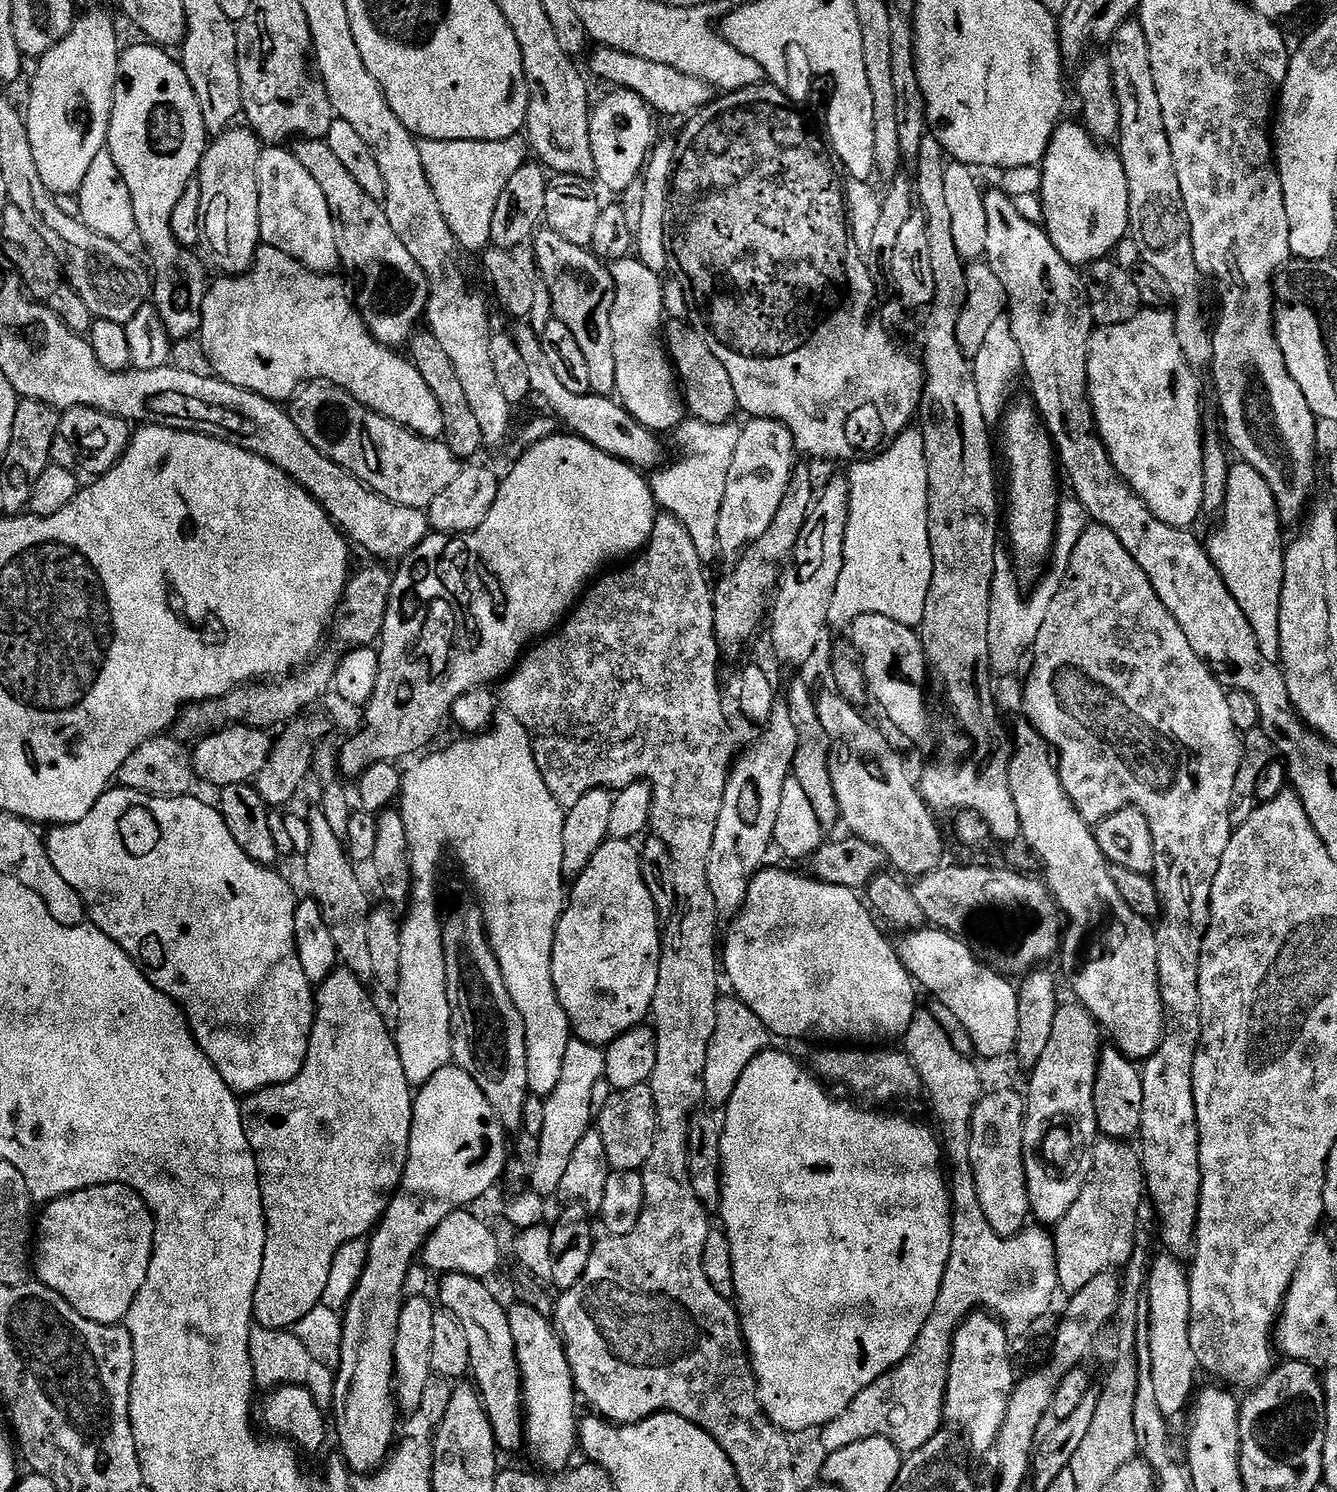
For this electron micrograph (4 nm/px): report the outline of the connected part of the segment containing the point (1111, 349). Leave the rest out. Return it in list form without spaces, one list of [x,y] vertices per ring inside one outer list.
[[[1144,308],[1137,316],[1130,318],[1121,324],[1105,324],[1097,327],[1090,338],[1088,347],[1088,397],[1092,403],[1092,413],[1096,419],[1096,428],[1100,441],[1106,446],[1110,454],[1112,464],[1122,474],[1122,478],[1146,502],[1148,509],[1166,526],[1175,528],[1193,527],[1192,523],[1202,516],[1202,415],[1200,416],[1200,380],[1197,369],[1191,368],[1186,362],[1186,354],[1182,354],[1182,346],[1178,346],[1178,334],[1176,333],[1176,318],[1171,311],[1159,308]]]

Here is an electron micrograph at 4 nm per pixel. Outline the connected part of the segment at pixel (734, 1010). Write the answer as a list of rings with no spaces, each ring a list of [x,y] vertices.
[[[732,994],[717,1000],[714,1038],[710,1038],[710,1050],[706,1054],[704,1100],[717,1106],[727,1104],[734,1094],[734,1086],[738,1086],[738,1078],[742,1078],[746,1066],[754,1062],[756,1055],[769,1047],[768,1040],[768,1027],[758,1018],[758,1014],[754,1014],[754,1010],[750,1010],[750,1006]]]

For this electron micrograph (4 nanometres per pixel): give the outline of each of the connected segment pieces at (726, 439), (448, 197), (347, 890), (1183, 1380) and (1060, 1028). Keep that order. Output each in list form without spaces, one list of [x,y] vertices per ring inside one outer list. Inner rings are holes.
[[[685,419],[684,423],[674,429],[676,444],[684,451],[684,457],[677,464],[670,465],[669,468],[661,467],[659,470],[653,471],[650,476],[652,496],[657,505],[667,515],[678,518],[678,522],[682,522],[682,526],[686,526],[690,539],[694,542],[694,550],[698,550],[698,558],[706,566],[711,565],[712,559],[717,559],[720,551],[718,546],[718,510],[722,510],[722,494],[726,494],[726,474],[730,474],[730,462],[734,462],[734,449],[738,446],[740,429],[741,425],[736,422],[707,424],[701,420]]]
[[[511,136],[509,140],[420,140],[419,146],[430,190],[434,190],[434,198],[438,198],[438,206],[442,206],[442,214],[461,249],[483,253],[490,244],[495,207],[514,172],[529,159],[529,145],[520,136]]]
[[[313,810],[307,813],[306,819],[310,830],[310,850],[302,857],[302,864],[308,888],[312,891],[309,892],[311,899],[318,902],[318,910],[322,910],[322,918],[326,918],[326,927],[330,930],[330,938],[334,938],[339,963],[358,979],[371,981],[374,969],[367,939],[370,903],[364,893],[364,884],[356,873],[357,865],[348,856],[342,837],[334,834],[330,822],[326,822],[324,812]]]
[[[1171,1254],[1156,1256],[1148,1268],[1148,1341],[1150,1374],[1154,1378],[1154,1395],[1158,1410],[1169,1418],[1189,1407],[1194,1396],[1198,1365],[1190,1350],[1190,1286],[1188,1268]]]
[[[1061,1003],[1057,1007],[1050,1043],[1042,1053],[1042,1058],[1038,1058],[1038,1066],[1031,1068],[1032,1081],[1028,1084],[1028,1092],[1026,1091],[1024,1169],[1028,1187],[1028,1207],[1031,1215],[1035,1219],[1037,1216],[1040,1219],[1037,1221],[1044,1226],[1059,1224],[1066,1210],[1070,1210],[1070,1206],[1078,1202],[1078,1194],[1082,1194],[1088,1175],[1092,1172],[1092,1148],[1098,1139],[1094,1085],[1096,1085],[1096,1071],[1100,1061],[1102,1029],[1096,1019],[1085,1010],[1083,1004],[1071,1003]]]

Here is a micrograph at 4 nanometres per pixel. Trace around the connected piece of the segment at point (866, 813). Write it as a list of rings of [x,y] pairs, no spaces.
[[[829,690],[829,692],[820,692],[818,699],[816,701],[816,709],[818,710],[818,718],[822,718],[822,726],[826,726],[826,734],[830,738],[832,745],[830,746],[830,782],[834,782],[834,798],[838,798],[838,810],[840,811],[840,819],[842,821],[843,827],[848,827],[847,830],[853,837],[858,839],[864,839],[868,843],[872,843],[874,846],[880,848],[882,854],[885,856],[887,863],[895,869],[901,877],[909,878],[919,878],[930,874],[935,868],[941,867],[945,863],[944,860],[944,836],[940,833],[940,828],[936,825],[937,817],[934,812],[929,808],[926,801],[920,795],[920,789],[912,780],[908,777],[908,772],[904,769],[904,760],[899,756],[898,753],[892,749],[892,744],[867,720],[866,717],[860,713],[861,709],[857,705],[852,704],[844,696],[841,696],[839,692],[835,690]]]

